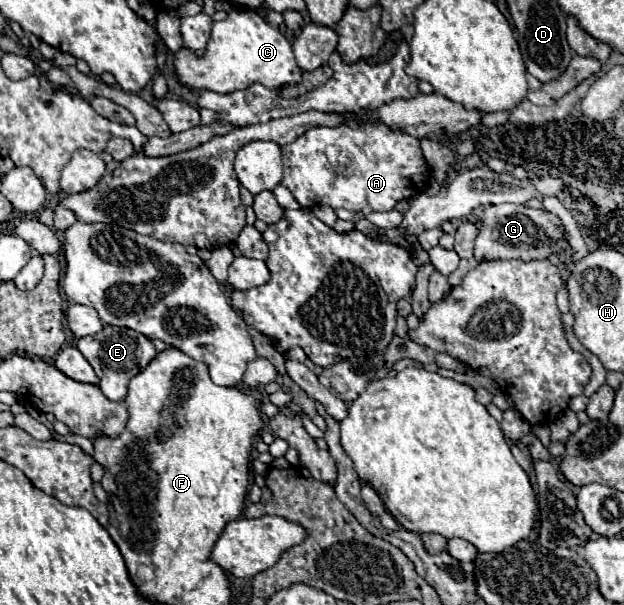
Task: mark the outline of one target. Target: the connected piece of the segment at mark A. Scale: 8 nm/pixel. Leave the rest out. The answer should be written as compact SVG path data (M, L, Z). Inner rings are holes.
M382 121L360 123L354 129L348 125L308 129L296 141L282 147L282 163L282 185L292 191L300 205L328 205L332 209L344 207L364 215L372 211L392 211L398 201L424 193L430 181L420 141L384 125ZM330 145L340 147L338 167L330 165L326 157L326 147Z

